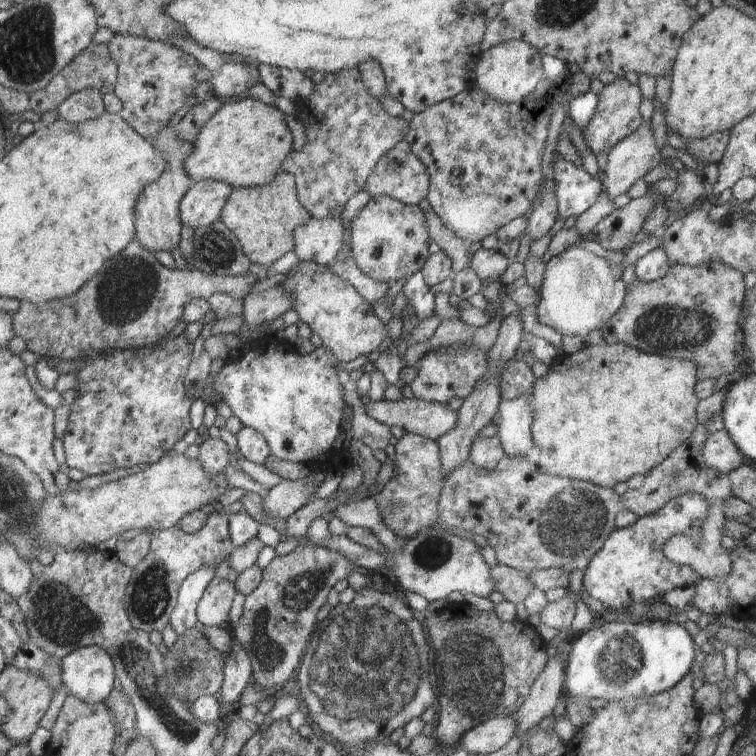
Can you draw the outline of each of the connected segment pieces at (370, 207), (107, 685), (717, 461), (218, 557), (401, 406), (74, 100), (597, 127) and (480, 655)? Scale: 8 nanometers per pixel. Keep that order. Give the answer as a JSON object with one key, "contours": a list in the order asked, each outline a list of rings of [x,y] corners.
{"contours":[[[[380,195],[372,197],[358,211],[351,220],[351,257],[356,266],[370,278],[389,284],[390,280],[400,280],[417,273],[425,265],[427,258],[431,255],[428,244],[432,242],[429,238],[429,230],[425,221],[425,214],[419,205],[409,205],[395,198]]],[[[98,645],[74,650],[60,659],[61,679],[67,692],[87,703],[104,703],[114,689],[115,666]]],[[[725,431],[711,433],[708,442],[705,442],[701,454],[708,466],[718,472],[728,474],[744,465],[745,456],[737,450],[729,434]]],[[[214,512],[207,516],[205,525],[195,533],[184,532],[178,525],[167,529],[150,531],[151,543],[148,554],[133,568],[131,581],[127,584],[125,595],[123,596],[123,605],[126,607],[128,618],[135,629],[150,633],[152,630],[161,630],[168,624],[170,615],[177,603],[179,588],[184,579],[195,570],[202,567],[223,568],[225,559],[229,556],[235,546],[230,540],[228,530],[228,519],[226,512]]],[[[401,399],[398,401],[372,401],[365,410],[368,416],[389,426],[403,428],[411,435],[424,436],[436,440],[450,432],[457,423],[457,412],[448,405],[421,401],[420,399]]],[[[92,87],[70,93],[57,108],[58,119],[74,124],[100,118],[105,112],[101,92]]],[[[617,77],[614,83],[604,87],[598,95],[596,110],[589,118],[589,123],[584,128],[580,128],[586,146],[594,156],[598,156],[601,152],[609,154],[616,144],[644,123],[639,111],[642,99],[638,84],[630,84],[624,77]]],[[[465,600],[461,603],[449,603],[441,610],[427,612],[412,609],[414,617],[426,628],[429,642],[430,688],[434,694],[434,704],[440,705],[438,727],[434,737],[448,746],[454,746],[461,741],[463,734],[477,724],[497,717],[498,715],[513,715],[524,704],[530,694],[531,686],[545,667],[549,654],[548,643],[542,639],[536,629],[527,621],[520,622],[518,618],[504,622],[493,611],[481,611],[473,608]]]]}

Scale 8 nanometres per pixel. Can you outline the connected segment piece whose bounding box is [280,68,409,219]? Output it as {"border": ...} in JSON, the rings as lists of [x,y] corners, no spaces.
{"border":[[[341,68],[336,72],[326,72],[324,79],[315,84],[312,94],[306,97],[306,104],[309,108],[295,108],[296,118],[305,128],[306,140],[302,149],[294,149],[287,154],[280,170],[294,177],[298,200],[310,213],[311,218],[338,219],[345,212],[344,206],[348,199],[365,188],[367,178],[380,157],[405,140],[409,122],[401,116],[393,117],[384,111],[382,104],[368,94],[358,68]]]}

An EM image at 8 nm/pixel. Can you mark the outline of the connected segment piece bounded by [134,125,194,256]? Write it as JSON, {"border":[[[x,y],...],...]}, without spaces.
{"border":[[[166,125],[164,129],[154,134],[150,139],[152,146],[161,153],[166,161],[158,180],[146,185],[135,202],[135,239],[144,248],[147,248],[155,256],[156,251],[170,252],[178,248],[181,241],[183,224],[179,219],[179,204],[184,193],[194,185],[189,174],[184,170],[183,164],[190,156],[193,146],[183,141],[175,131],[175,127]]]}

